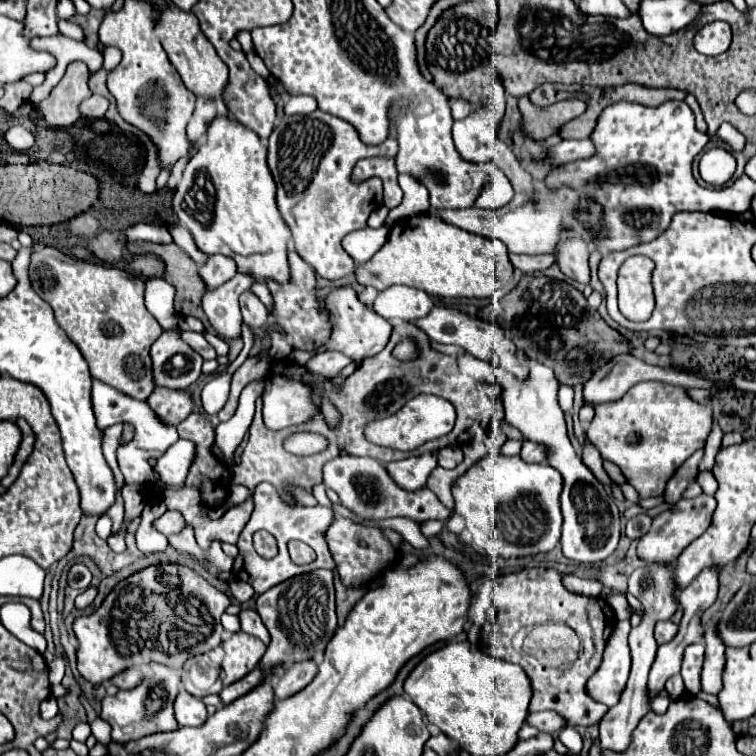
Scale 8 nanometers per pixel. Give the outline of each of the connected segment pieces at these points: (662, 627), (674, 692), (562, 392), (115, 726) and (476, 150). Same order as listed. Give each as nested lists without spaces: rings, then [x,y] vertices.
[[[658,621],[654,625],[654,639],[658,639],[658,643],[668,643],[678,631],[678,625],[674,625],[672,621]]]
[[[674,675],[666,681],[666,691],[668,691],[670,699],[676,699],[676,697],[684,695],[684,682],[681,675]]]
[[[561,384],[558,390],[558,402],[564,413],[568,413],[572,409],[572,397],[574,397],[572,387]]]
[[[150,663],[154,667],[152,675],[144,677],[140,685],[128,691],[118,691],[114,697],[102,699],[102,713],[100,717],[112,725],[112,741],[116,743],[128,743],[132,739],[140,739],[144,735],[152,735],[158,731],[174,731],[178,727],[178,721],[174,717],[174,699],[178,695],[180,675],[162,663]]]
[[[476,109],[466,119],[454,123],[452,135],[464,161],[486,163],[490,153],[484,155],[484,149],[490,149],[490,143],[498,143],[498,123],[480,123],[480,109]]]

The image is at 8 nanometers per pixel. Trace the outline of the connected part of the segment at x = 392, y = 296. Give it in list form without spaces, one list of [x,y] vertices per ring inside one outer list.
[[[404,285],[388,287],[386,291],[378,293],[374,301],[374,311],[386,321],[394,321],[394,319],[414,321],[424,317],[432,307],[434,303],[424,291]]]

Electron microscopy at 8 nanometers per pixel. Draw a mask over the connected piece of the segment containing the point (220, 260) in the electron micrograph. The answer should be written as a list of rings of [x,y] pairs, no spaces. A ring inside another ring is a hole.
[[[212,255],[208,261],[198,269],[198,275],[202,277],[206,289],[216,289],[222,283],[230,281],[235,275],[236,263],[233,259],[226,259],[224,255]]]

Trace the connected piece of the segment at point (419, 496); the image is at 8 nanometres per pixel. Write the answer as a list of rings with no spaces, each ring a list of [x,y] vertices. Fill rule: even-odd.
[[[352,455],[334,457],[324,465],[324,485],[332,487],[338,493],[342,505],[362,519],[386,519],[400,515],[422,523],[428,519],[446,521],[450,515],[450,511],[446,511],[446,507],[438,501],[438,497],[434,497],[428,489],[420,489],[414,493],[400,489],[390,479],[384,465],[370,457],[352,457]]]

